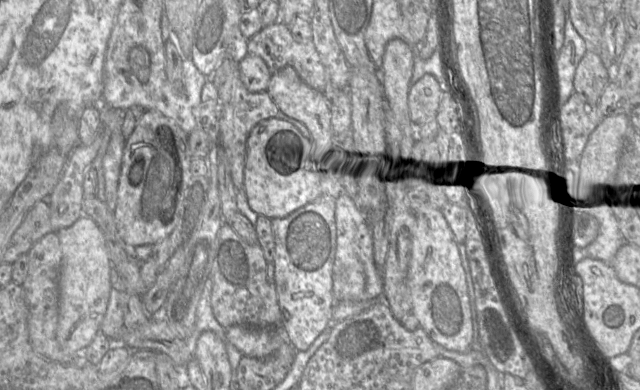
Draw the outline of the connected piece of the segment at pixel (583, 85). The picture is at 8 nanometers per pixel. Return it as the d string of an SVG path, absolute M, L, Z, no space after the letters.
M590 48L576 67L573 86L590 103L597 103L605 86L611 81L607 67L595 49Z

